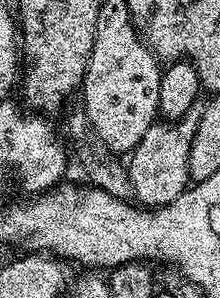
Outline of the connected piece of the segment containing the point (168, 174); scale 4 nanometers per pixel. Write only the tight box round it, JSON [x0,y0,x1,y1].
[126,109,199,208]

